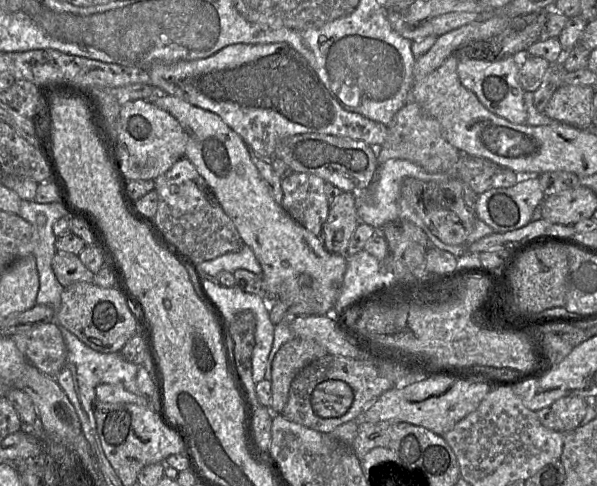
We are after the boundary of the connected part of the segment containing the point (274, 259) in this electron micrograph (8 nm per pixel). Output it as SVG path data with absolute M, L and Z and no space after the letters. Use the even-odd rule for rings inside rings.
M163 95L151 102L170 113L181 124L187 135L185 157L211 187L222 209L233 221L244 245L250 247L254 252L261 265L262 273L272 285L277 287L279 301L297 303L290 305L295 316L331 314L343 283L349 256L327 251L320 236L305 229L288 214L282 204L274 200L251 158L249 147L217 114L172 95ZM306 277L312 279L311 285L307 279L304 279Z

